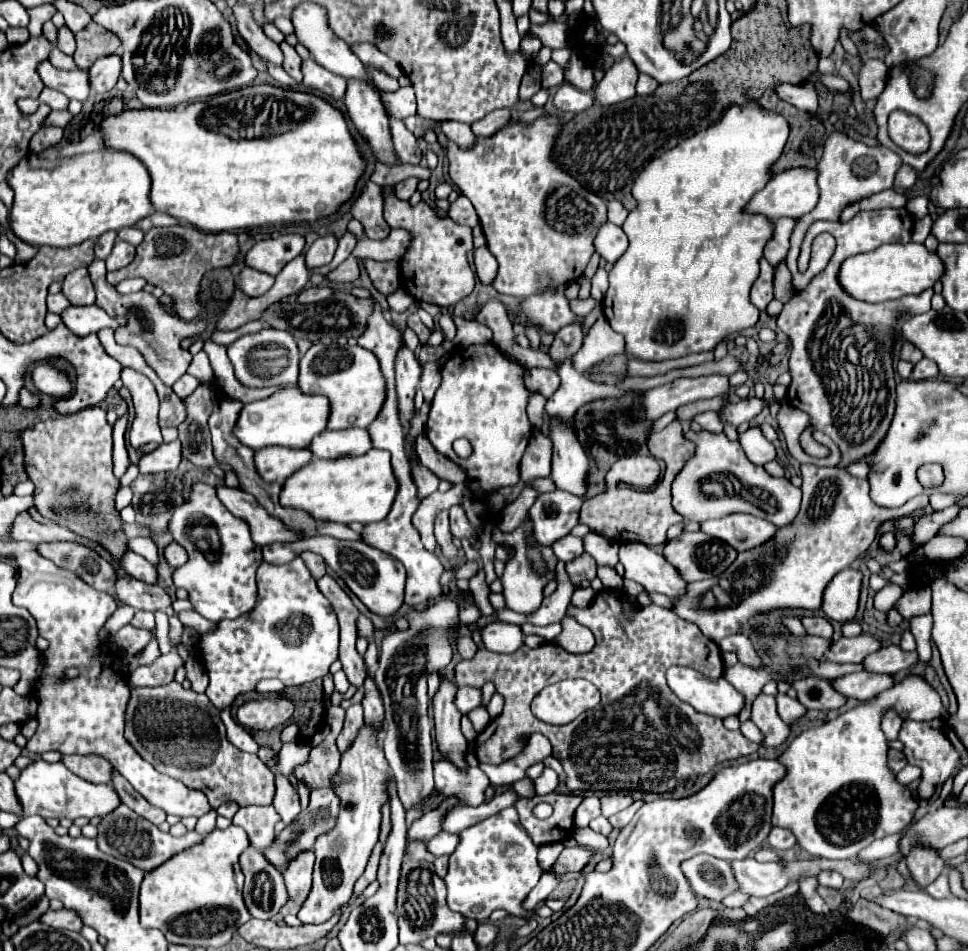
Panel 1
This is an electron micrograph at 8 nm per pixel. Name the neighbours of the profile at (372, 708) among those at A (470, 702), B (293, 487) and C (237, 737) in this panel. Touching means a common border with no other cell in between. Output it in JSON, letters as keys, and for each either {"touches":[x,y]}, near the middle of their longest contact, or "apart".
{"A":"apart","B":"apart","C":"apart"}

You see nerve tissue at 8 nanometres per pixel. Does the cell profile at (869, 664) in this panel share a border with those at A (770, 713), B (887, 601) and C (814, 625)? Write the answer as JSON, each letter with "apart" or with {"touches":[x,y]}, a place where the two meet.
{"A":"apart","B":"apart","C":"apart"}

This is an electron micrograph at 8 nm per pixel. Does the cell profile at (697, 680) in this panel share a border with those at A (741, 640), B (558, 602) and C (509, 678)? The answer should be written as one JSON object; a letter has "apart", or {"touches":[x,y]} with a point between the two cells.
{"A":"apart","B":"apart","C":{"touches":[682,700]}}

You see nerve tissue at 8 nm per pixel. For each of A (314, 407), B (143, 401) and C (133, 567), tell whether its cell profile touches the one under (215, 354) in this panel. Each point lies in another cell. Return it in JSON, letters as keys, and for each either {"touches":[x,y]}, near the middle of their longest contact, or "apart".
{"A":{"touches":[259,398]},"B":"apart","C":"apart"}

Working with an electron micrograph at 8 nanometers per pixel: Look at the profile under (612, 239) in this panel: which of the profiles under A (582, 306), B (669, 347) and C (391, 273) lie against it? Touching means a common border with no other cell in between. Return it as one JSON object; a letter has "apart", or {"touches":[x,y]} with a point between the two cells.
{"A":"apart","B":{"touches":[627,245]},"C":"apart"}

